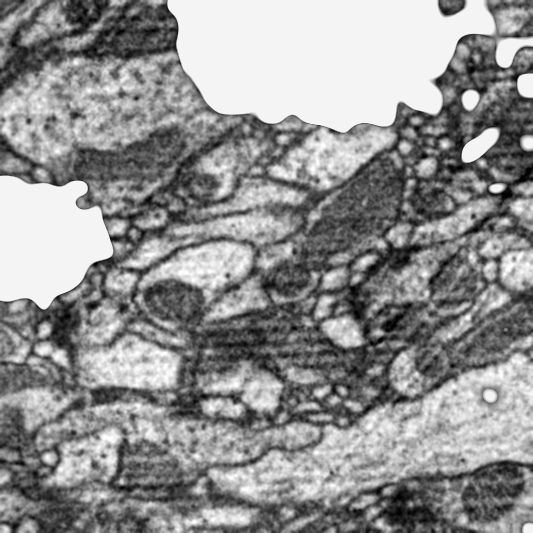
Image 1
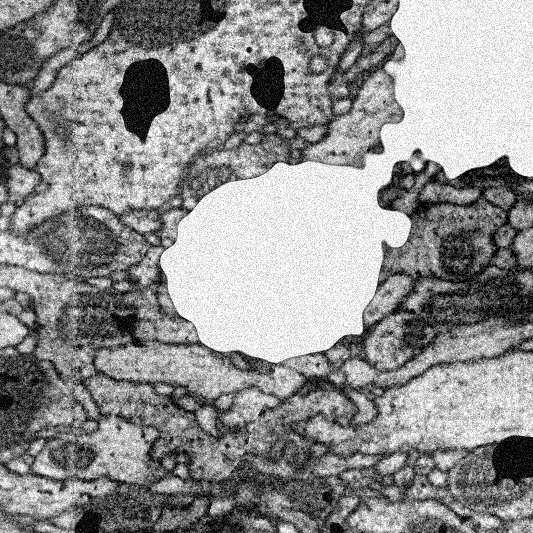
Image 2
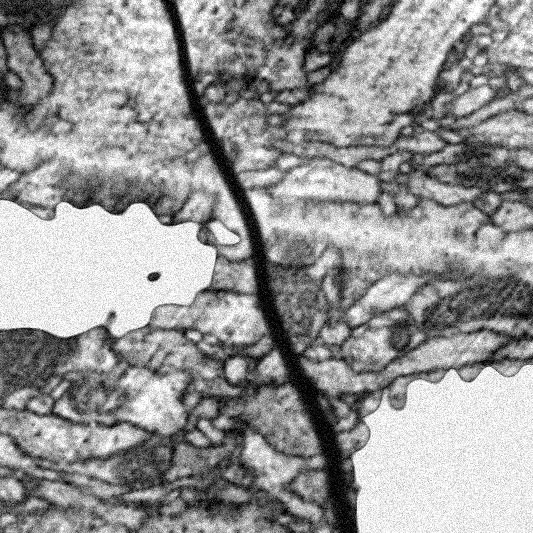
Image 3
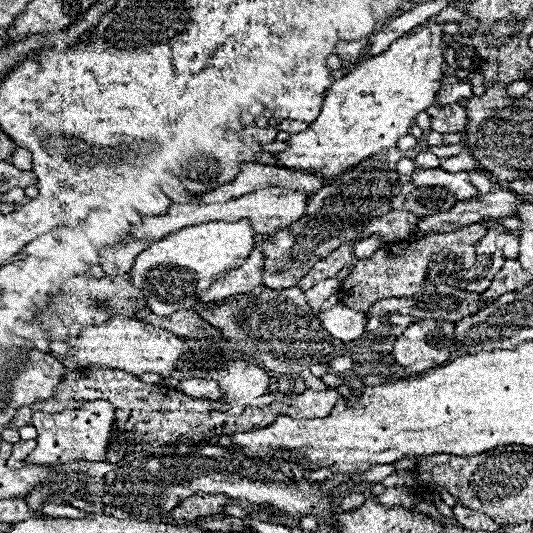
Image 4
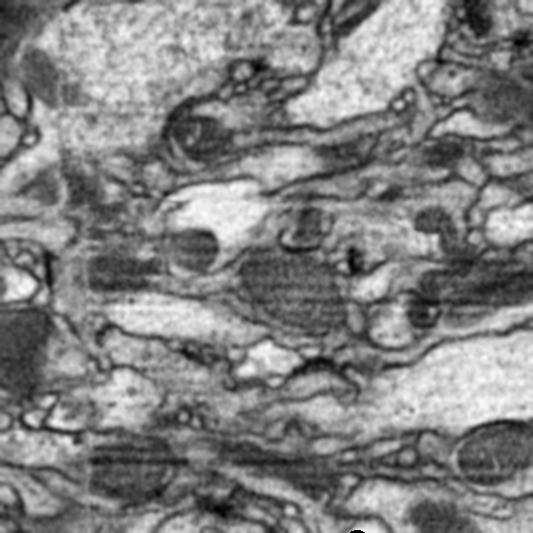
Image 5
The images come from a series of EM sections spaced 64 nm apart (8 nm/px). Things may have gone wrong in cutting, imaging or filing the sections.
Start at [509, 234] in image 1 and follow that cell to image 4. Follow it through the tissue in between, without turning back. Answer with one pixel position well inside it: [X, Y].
[495, 241]

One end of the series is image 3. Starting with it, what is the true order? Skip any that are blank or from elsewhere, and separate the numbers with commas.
3, 2, 5, 4, 1

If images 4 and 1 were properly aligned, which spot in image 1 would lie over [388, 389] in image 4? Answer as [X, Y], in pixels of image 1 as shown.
[378, 414]

